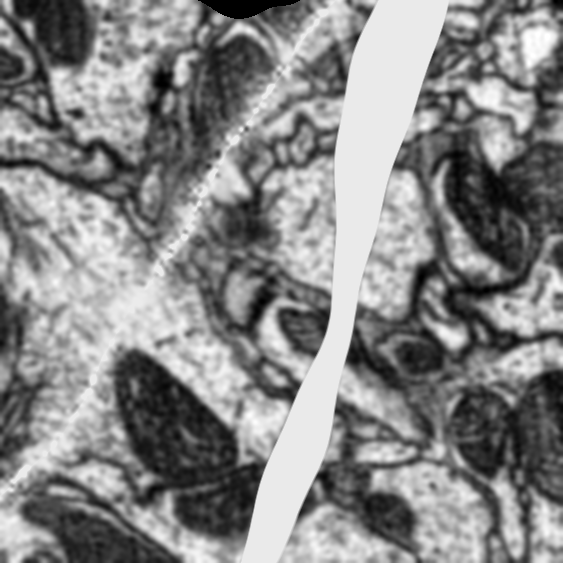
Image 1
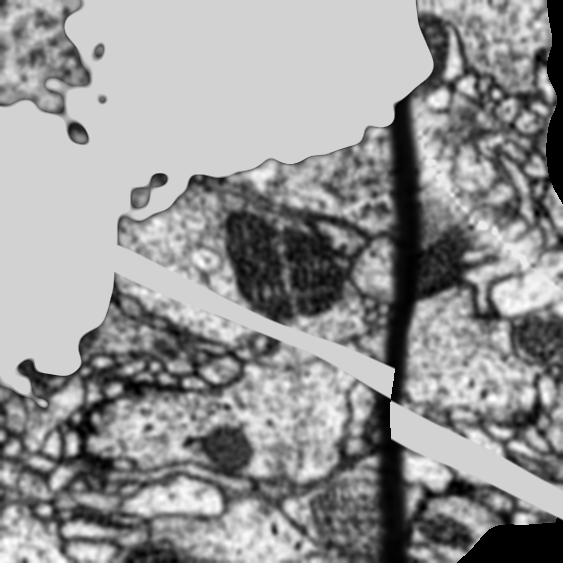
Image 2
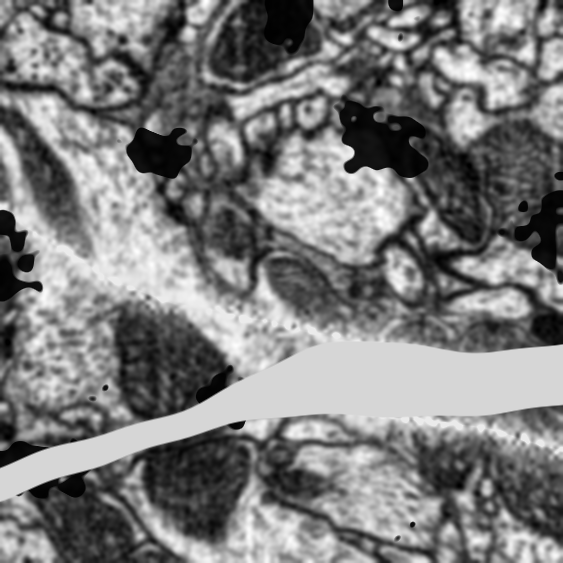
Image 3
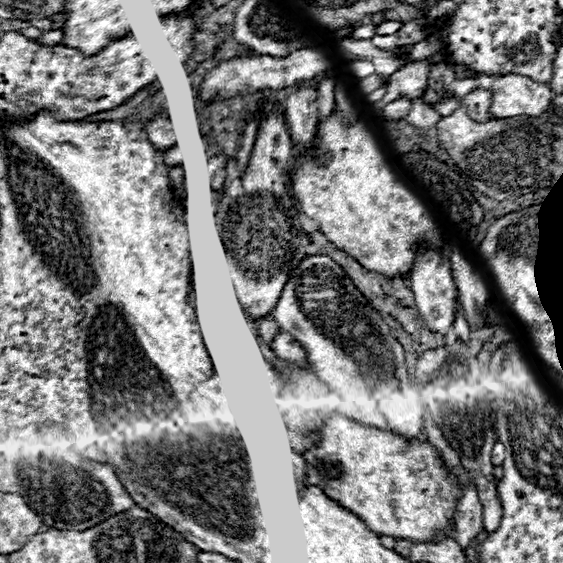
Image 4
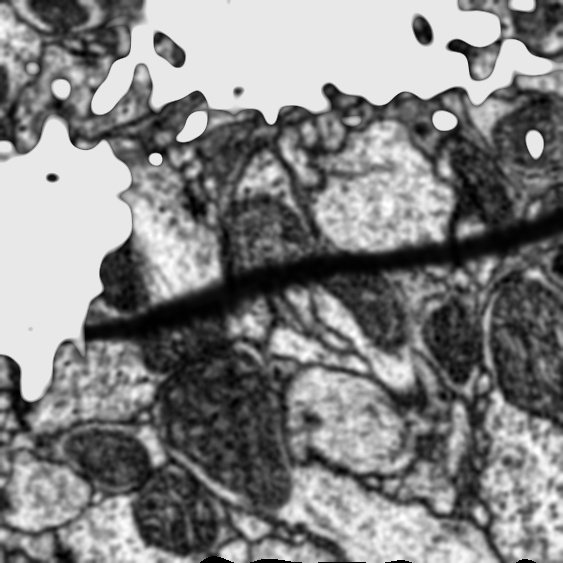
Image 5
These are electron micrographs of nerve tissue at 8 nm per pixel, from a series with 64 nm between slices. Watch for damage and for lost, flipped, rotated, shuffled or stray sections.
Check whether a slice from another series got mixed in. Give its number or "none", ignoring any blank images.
2

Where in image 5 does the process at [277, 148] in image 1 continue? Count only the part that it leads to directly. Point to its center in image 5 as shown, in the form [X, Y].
[308, 130]

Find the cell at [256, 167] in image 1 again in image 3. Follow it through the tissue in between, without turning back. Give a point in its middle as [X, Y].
[266, 123]

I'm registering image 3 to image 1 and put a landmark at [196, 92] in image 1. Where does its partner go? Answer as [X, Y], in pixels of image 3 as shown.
[213, 32]

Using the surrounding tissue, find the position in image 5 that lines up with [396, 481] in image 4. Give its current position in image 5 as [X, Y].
[382, 421]

